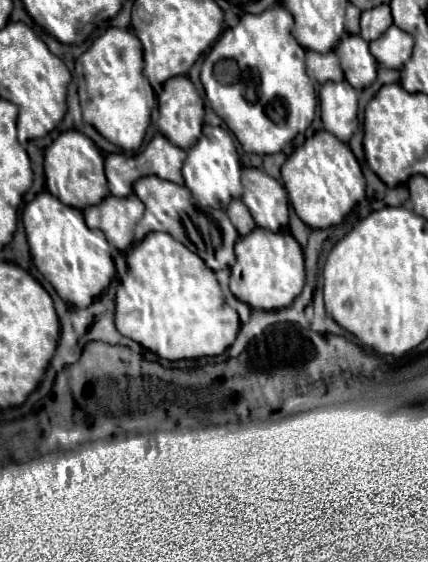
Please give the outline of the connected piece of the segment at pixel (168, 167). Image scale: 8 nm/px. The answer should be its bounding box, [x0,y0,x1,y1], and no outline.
[105,135,185,197]

